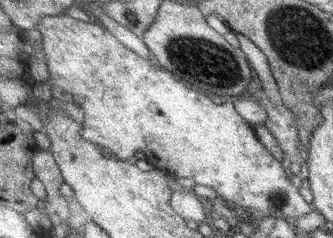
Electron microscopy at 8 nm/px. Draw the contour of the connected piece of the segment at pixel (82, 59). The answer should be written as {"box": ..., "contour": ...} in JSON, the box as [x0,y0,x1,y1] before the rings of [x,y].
{"box":[36,16,313,222],"contour":[[[45,16],[36,29],[43,38],[47,66],[50,77],[56,80],[55,86],[70,91],[83,108],[82,137],[98,145],[107,155],[131,161],[136,153],[142,152],[145,160],[156,163],[159,170],[212,187],[218,193],[218,200],[231,201],[261,216],[272,215],[295,222],[312,212],[313,204],[292,185],[288,169],[257,140],[254,125],[238,113],[235,103],[218,105],[210,97],[188,89],[188,83],[176,79],[154,59],[144,59],[127,49],[103,25],[67,16]]]}

